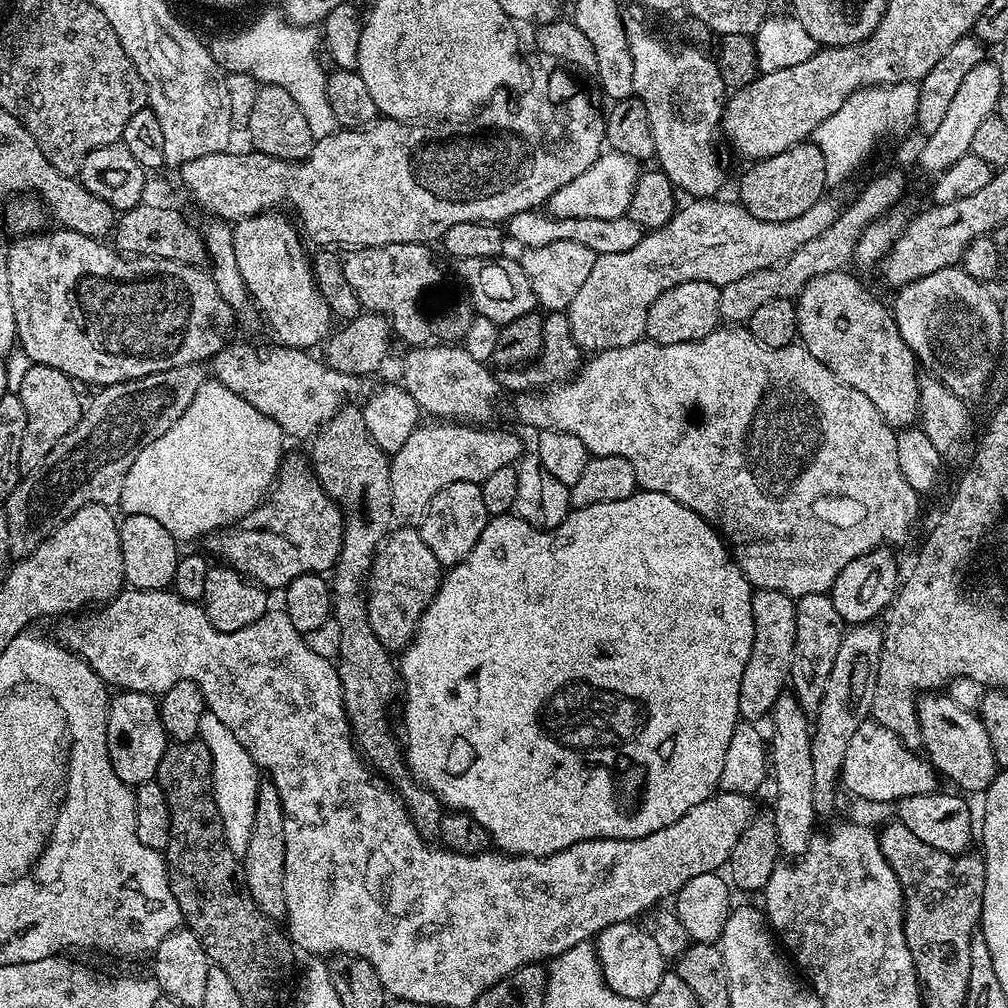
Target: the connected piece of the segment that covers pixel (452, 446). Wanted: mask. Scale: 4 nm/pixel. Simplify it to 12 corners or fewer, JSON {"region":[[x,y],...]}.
{"region":[[418,426],[391,459],[397,509],[521,459],[512,432]]}

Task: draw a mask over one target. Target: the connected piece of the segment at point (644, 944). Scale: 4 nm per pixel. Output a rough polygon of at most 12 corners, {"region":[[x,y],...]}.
{"region":[[612,923],[594,943],[604,981],[647,1001],[668,959],[645,927]]}

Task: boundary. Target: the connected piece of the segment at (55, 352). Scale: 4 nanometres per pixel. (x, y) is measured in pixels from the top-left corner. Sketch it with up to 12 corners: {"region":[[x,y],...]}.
{"region":[[56,232],[6,248],[32,364],[121,384],[204,364],[203,267]]}

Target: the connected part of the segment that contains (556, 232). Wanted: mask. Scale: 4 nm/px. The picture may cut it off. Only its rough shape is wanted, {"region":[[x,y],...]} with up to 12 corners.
{"region":[[519,212],[506,232],[521,249],[578,242],[597,255],[626,253],[644,237],[622,219]]}

